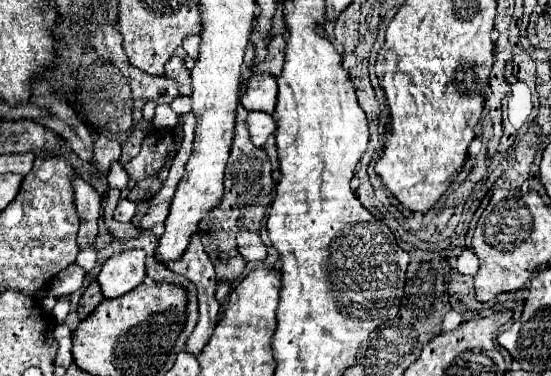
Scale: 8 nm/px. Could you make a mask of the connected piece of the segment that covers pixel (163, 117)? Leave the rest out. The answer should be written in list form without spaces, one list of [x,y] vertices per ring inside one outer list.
[[[167,104],[157,106],[155,118],[153,118],[153,126],[157,130],[173,130],[177,124],[179,124],[179,116]]]

